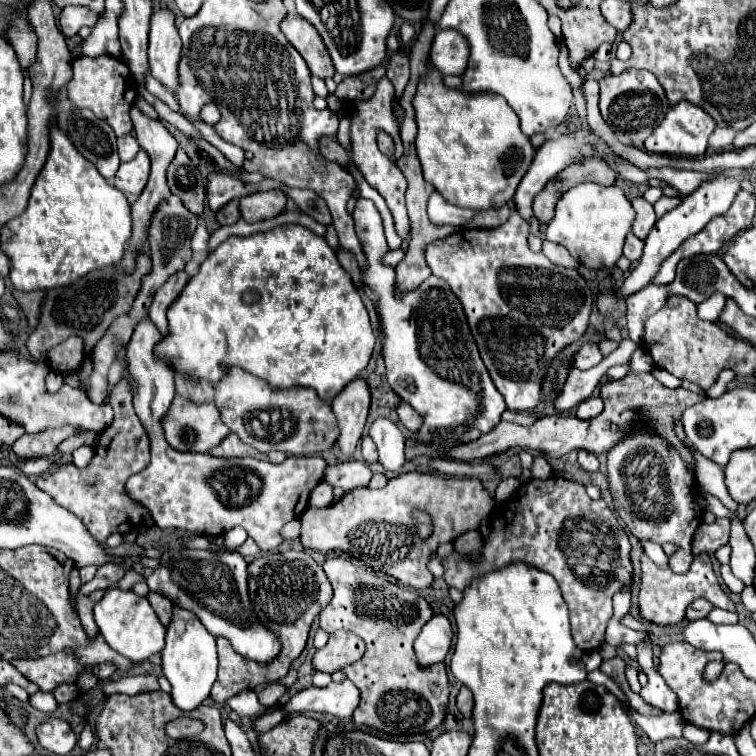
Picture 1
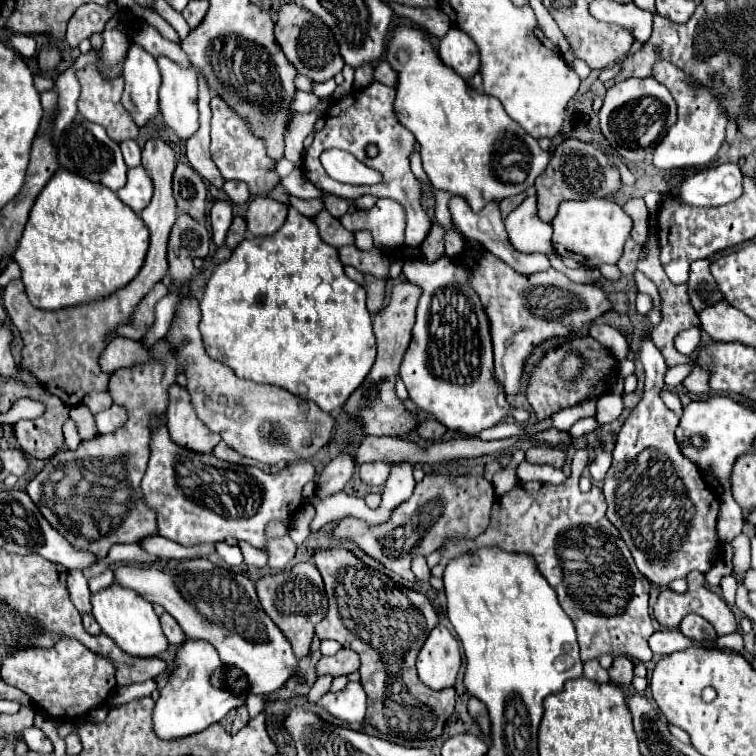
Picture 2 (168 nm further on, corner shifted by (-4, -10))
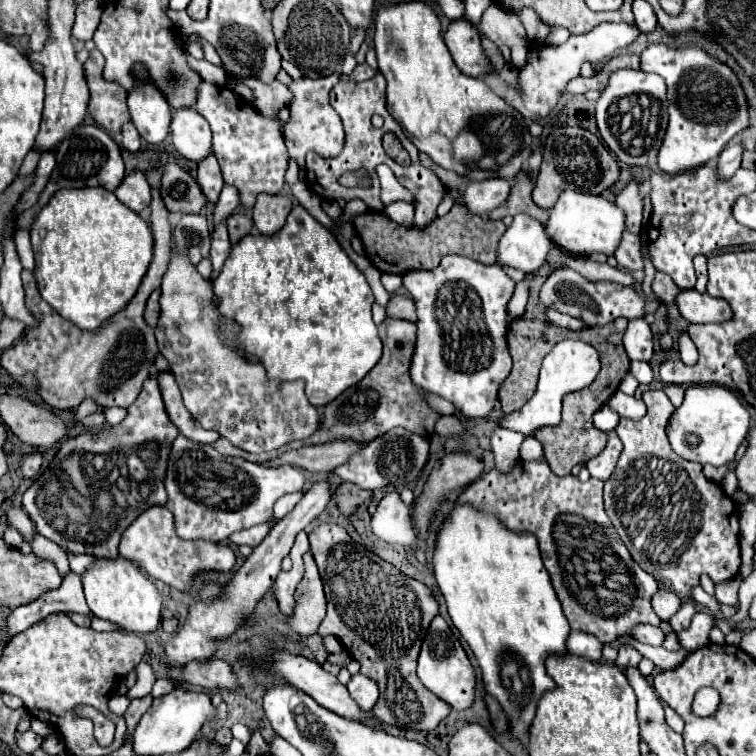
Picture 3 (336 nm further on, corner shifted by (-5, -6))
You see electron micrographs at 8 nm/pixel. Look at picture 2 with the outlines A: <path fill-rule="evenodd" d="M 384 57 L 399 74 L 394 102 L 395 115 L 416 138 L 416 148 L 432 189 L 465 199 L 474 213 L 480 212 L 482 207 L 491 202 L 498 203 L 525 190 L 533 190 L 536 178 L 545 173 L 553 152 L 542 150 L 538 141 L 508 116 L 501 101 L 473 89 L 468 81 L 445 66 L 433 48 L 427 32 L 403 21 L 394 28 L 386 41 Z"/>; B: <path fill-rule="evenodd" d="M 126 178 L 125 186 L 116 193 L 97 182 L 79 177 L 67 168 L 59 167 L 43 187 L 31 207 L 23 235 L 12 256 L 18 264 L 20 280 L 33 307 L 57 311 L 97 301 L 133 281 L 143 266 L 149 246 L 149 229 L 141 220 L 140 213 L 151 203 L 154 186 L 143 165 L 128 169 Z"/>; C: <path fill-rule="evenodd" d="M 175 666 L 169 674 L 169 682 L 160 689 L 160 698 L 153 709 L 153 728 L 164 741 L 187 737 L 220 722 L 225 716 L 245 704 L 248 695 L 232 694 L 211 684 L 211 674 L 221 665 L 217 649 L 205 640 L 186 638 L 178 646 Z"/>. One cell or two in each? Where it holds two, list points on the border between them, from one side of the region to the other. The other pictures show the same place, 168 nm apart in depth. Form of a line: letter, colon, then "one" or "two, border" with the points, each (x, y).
A: one
B: two, border (116, 193), (126, 205), (139, 215)
C: one

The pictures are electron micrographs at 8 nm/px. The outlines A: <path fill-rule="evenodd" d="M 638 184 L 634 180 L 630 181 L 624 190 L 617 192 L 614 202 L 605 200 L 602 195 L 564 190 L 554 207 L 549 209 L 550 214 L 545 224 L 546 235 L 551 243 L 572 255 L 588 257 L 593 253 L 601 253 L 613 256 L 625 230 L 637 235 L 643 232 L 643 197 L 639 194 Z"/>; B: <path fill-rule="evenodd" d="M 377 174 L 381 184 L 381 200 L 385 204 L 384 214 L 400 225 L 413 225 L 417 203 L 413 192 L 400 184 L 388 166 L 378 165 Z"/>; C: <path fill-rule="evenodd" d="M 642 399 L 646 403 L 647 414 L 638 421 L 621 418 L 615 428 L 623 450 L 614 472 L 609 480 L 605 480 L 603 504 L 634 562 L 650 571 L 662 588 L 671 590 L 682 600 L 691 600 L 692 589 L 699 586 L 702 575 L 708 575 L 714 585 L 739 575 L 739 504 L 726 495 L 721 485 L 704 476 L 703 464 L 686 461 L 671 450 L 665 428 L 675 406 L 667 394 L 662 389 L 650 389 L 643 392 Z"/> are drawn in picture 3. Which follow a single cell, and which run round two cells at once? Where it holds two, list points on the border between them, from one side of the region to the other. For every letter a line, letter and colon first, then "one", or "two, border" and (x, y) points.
A: two, border (612, 202), (622, 210), (625, 229)
B: two, border (385, 205), (396, 200), (405, 200), (414, 205)
C: one

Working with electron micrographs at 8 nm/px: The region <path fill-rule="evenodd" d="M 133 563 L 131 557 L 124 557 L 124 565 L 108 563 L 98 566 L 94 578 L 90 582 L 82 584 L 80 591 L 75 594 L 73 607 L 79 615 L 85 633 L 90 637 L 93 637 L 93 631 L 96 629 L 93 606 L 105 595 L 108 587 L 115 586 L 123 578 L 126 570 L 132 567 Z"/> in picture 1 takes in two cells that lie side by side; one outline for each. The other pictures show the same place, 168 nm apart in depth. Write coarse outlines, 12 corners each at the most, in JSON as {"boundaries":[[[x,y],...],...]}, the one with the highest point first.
{"boundaries":[[[131,557],[124,565],[98,566],[94,578],[80,586],[80,594],[106,590],[123,578],[133,566]],[[104,589],[89,595],[75,594],[74,605],[85,633],[95,631],[93,606]]]}

